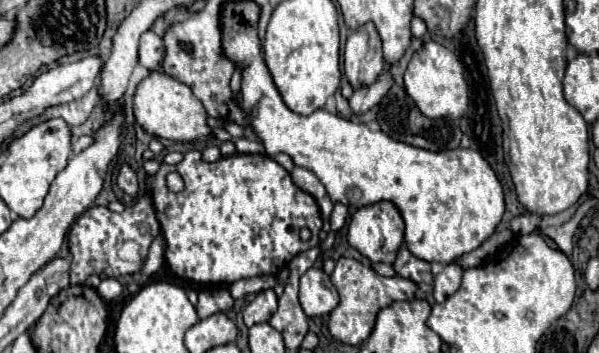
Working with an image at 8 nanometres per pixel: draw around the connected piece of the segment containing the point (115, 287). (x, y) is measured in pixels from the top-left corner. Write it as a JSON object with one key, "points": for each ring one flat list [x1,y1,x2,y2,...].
{"points":[[103,278,101,280,101,284,99,284,99,288,97,288,97,294,105,300,105,302,111,302,111,300,115,300,115,298,119,298,121,296,121,284,115,280,115,278]]}

